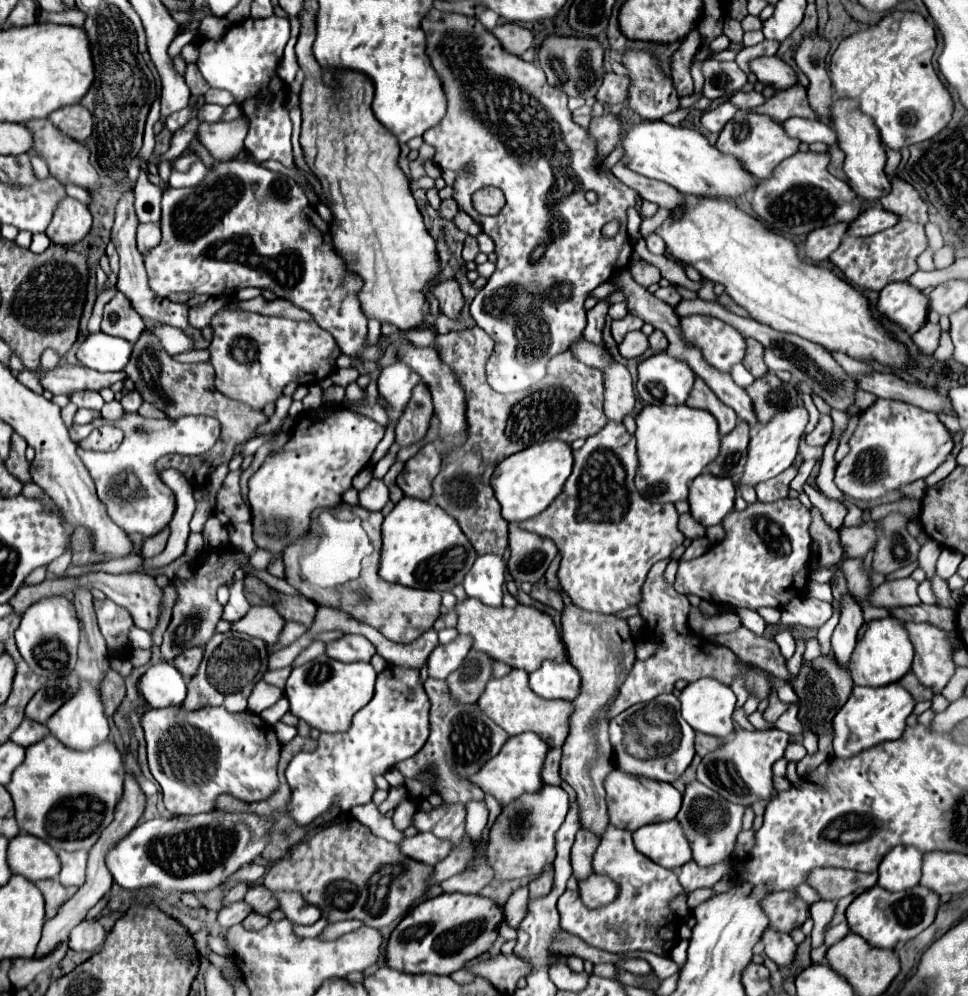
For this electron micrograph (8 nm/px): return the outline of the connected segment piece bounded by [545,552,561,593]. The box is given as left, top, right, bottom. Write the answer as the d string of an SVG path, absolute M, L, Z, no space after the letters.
M558 552L556 558L551 562L547 573L545 574L546 578L546 584L550 589L553 589L560 593L560 586L559 586L559 580L557 578L556 572L559 569L559 564L561 561L561 554Z

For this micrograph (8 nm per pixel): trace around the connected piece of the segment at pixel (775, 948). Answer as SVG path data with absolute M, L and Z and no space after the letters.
M768 928L768 932L764 932L762 936L762 942L764 942L766 956L772 958L778 964L778 968L788 968L794 964L798 946L790 936L784 936L782 932Z

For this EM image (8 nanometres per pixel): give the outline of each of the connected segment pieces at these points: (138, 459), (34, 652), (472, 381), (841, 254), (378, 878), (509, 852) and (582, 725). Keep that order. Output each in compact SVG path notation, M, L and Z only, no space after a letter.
M124 414L124 418L118 422L108 422L104 418L96 418L84 426L72 426L70 440L78 444L94 428L104 426L104 424L114 424L124 432L124 440L122 440L120 448L114 452L92 452L92 450L78 448L78 456L84 462L84 466L88 468L88 472L96 484L98 498L108 508L108 516L112 516L112 520L120 528L124 528L126 534L138 532L142 536L152 536L170 524L174 508L176 508L174 492L160 480L158 470L156 470L156 460L166 454L198 456L200 454L200 436L202 436L202 452L208 452L214 446L214 442L218 440L220 424L208 416L182 416L176 420L172 420L172 418L152 420L152 418L142 418L140 414Z
M60 596L32 604L32 608L28 608L22 614L20 626L16 630L16 646L22 658L32 668L32 672L46 678L68 676L74 670L78 658L76 654L78 642L80 642L80 626L74 604Z
M482 328L440 334L436 340L440 356L462 378L466 390L468 444L462 452L446 454L442 450L442 470L434 482L432 502L452 514L478 554L502 556L508 544L508 522L500 516L500 504L490 486L490 478L500 460L540 444L544 440L574 442L588 438L606 426L604 416L604 376L574 358L570 350L554 356L548 364L548 376L530 390L516 394L498 394L488 388L484 366L494 348L492 338Z
M900 220L896 226L870 238L844 236L838 250L832 252L830 262L836 264L854 286L880 292L886 284L912 276L916 272L916 256L926 250L926 246L928 242L924 236L924 228L920 228L920 224L908 224L908 220Z
M348 816L318 828L306 842L296 844L284 858L272 864L264 884L270 892L280 888L304 892L306 900L316 904L330 922L356 918L372 928L384 928L428 892L424 880L430 872L432 868L400 856L392 842L374 836L366 826Z
M544 784L538 792L524 794L512 804L504 806L496 822L490 826L482 852L494 870L494 880L504 882L540 876L546 864L552 864L556 858L556 832L564 824L568 806L568 794L560 786L550 784Z
M574 604L566 606L562 612L562 630L568 658L580 672L582 686L578 698L572 700L574 712L570 716L570 734L564 742L560 776L576 790L582 826L588 826L600 836L600 832L604 832L604 828L608 826L604 778L614 770L612 746L608 740L606 708L614 700L620 680L624 680L624 674L628 674L628 668L632 668L636 660L634 640L626 620L614 616L600 616L596 612L584 612Z

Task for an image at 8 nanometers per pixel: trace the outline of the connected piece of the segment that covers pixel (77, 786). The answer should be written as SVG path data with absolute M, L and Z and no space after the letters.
M52 732L40 742L26 748L24 762L14 770L6 790L16 806L16 820L20 832L32 834L48 842L56 850L90 850L100 838L102 830L114 820L114 810L124 794L124 764L114 742L104 740L90 750L72 750L64 746Z

